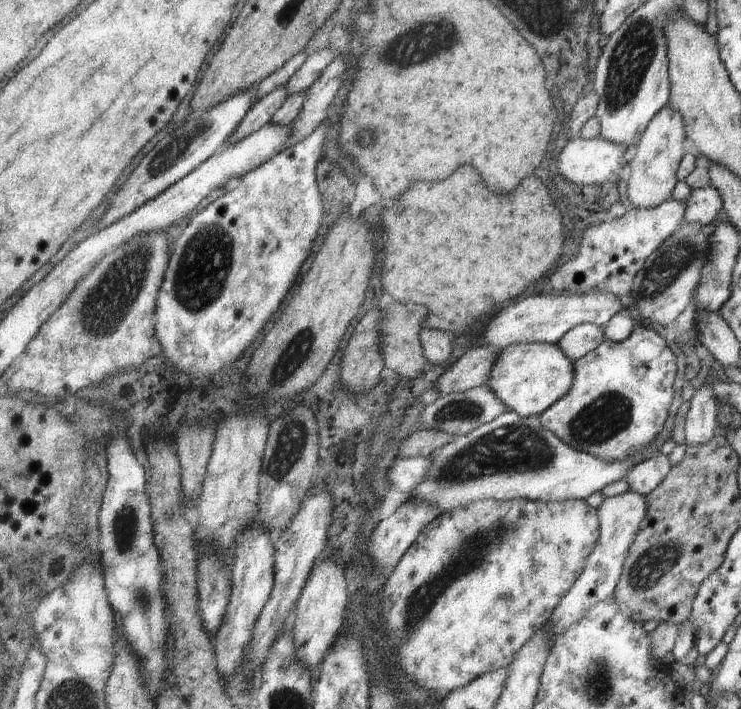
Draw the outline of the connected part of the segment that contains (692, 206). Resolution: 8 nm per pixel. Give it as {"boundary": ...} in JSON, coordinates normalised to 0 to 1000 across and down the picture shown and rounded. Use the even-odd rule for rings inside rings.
{"boundary":[[[957,262],[935,267],[923,283],[920,310],[926,315],[961,316],[968,306],[973,307],[974,285],[968,269]]]}

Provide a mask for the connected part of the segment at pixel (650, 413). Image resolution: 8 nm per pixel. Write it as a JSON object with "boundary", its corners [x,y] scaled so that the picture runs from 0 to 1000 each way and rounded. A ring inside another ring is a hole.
{"boundary":[[[860,457],[841,482],[816,480],[808,491],[791,499],[789,505],[775,509],[775,516],[777,526],[772,549],[729,584],[733,601],[779,635],[822,650],[839,650],[865,635],[865,630],[876,629],[900,590],[908,553],[906,542],[911,530],[911,505],[897,488],[895,477],[887,474],[881,464]]]}

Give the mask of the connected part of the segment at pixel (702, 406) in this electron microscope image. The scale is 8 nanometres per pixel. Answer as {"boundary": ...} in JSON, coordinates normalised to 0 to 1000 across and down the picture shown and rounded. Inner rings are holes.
{"boundary":[[[958,519],[951,539],[937,550],[928,564],[928,577],[923,595],[923,616],[927,628],[945,628],[957,623],[969,611],[969,570],[961,554],[961,543],[970,539],[965,523]]]}

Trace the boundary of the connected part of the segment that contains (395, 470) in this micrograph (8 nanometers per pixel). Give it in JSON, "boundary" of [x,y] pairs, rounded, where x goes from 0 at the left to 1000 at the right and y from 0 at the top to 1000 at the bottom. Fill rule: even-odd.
{"boundary":[[[563,645],[533,647],[522,664],[522,677],[528,690],[553,694],[576,674],[584,646]]]}

